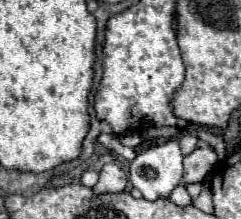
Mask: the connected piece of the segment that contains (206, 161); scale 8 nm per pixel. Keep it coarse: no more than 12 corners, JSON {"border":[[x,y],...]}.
{"border":[[195,148],[185,156],[185,182],[201,184],[219,164],[217,152]]}

